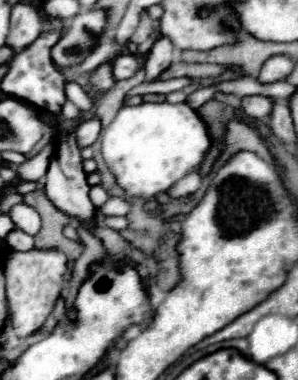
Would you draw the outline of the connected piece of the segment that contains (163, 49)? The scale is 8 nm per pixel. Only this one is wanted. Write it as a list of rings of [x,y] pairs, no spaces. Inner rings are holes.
[[[160,35],[150,53],[146,55],[144,61],[144,69],[146,69],[146,81],[154,81],[170,63],[174,63],[178,59],[178,53],[174,49],[174,45],[170,45],[170,39],[166,35]]]

